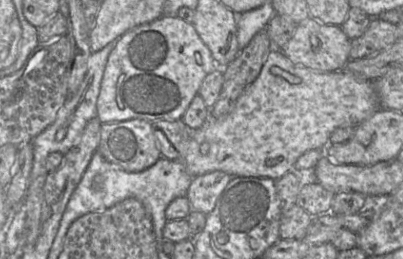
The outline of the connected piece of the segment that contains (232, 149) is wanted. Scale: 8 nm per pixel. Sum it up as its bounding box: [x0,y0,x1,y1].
[173,48,380,180]

